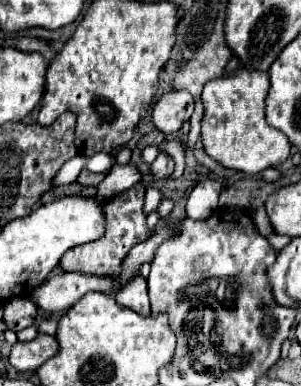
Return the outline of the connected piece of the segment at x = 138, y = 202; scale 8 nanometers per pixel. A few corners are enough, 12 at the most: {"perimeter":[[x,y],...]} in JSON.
{"perimeter":[[144,184],[104,202],[102,238],[68,250],[60,268],[120,276],[132,246],[148,240]]}

